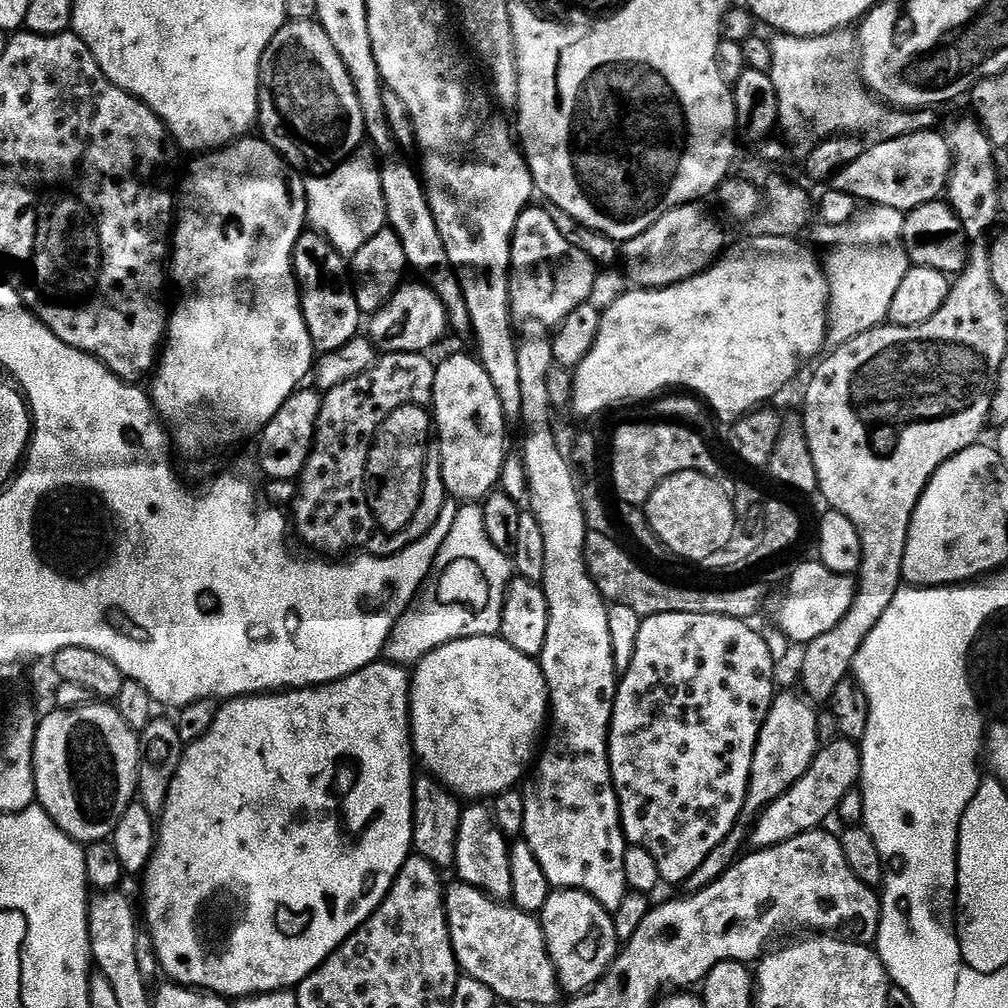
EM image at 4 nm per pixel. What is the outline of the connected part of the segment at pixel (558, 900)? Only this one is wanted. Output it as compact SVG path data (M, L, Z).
M575 890L549 891L544 908L538 913L544 941L556 968L558 984L568 994L580 994L600 983L601 976L618 955L613 917L605 912L590 896Z

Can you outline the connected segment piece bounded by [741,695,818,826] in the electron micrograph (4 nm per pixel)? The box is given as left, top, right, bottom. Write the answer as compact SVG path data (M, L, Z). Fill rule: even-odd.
M777 695L772 701L766 722L754 750L748 797L741 812L741 823L753 825L766 808L790 791L806 774L818 751L816 744L816 712L807 699Z

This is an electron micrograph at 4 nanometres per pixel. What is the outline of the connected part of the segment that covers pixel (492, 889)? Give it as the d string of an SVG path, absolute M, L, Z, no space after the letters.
M467 808L460 814L454 871L469 887L497 902L512 900L512 854L509 839L501 835L487 808Z

